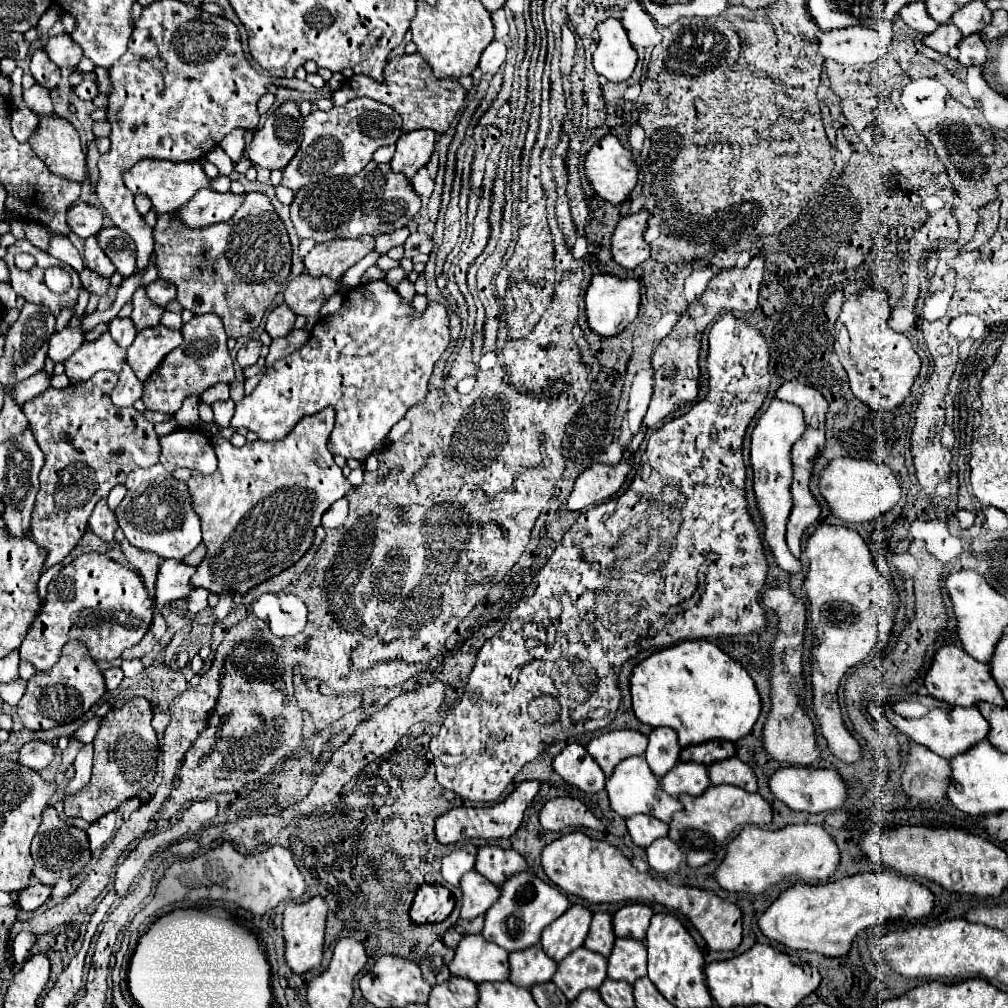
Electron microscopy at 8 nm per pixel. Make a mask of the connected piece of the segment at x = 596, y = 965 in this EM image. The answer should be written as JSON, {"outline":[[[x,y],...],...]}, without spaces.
{"outline":[[[584,946],[568,954],[562,962],[558,962],[558,970],[552,982],[562,990],[568,1000],[578,998],[580,992],[602,986],[606,980],[606,958],[586,950]]]}

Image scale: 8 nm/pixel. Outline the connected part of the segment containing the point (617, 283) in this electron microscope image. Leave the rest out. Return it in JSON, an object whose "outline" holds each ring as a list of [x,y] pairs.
{"outline":[[[596,274],[586,292],[586,316],[588,326],[600,336],[616,336],[622,332],[640,310],[640,280],[618,278],[614,274]]]}

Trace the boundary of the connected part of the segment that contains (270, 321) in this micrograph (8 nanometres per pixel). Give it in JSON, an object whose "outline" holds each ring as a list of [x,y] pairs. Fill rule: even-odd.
{"outline":[[[280,304],[280,306],[276,306],[276,308],[268,314],[268,318],[266,318],[266,332],[268,332],[272,338],[288,336],[290,330],[294,328],[294,320],[296,320],[296,314],[290,310],[290,306]]]}

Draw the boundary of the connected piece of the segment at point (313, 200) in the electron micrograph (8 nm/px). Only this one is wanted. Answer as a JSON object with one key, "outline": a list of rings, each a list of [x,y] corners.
{"outline":[[[370,160],[370,164],[354,176],[326,178],[322,182],[316,182],[298,190],[292,202],[290,214],[292,214],[296,234],[300,238],[314,238],[316,242],[326,242],[334,238],[358,238],[364,234],[376,238],[380,234],[394,232],[398,228],[404,228],[418,210],[420,210],[420,198],[414,192],[410,180],[404,174],[394,174],[394,170],[390,170],[390,164],[376,164],[374,160]]]}

